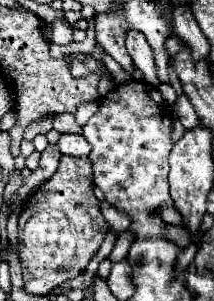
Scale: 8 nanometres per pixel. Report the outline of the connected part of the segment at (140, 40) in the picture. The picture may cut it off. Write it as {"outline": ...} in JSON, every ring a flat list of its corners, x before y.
{"outline":[[129,30,125,44,127,44,127,52,133,58,135,66,141,70,145,82,149,82,151,86,159,86,161,82,157,78,155,58,153,58,153,50,151,50,147,38,143,38,143,34,137,30]]}

